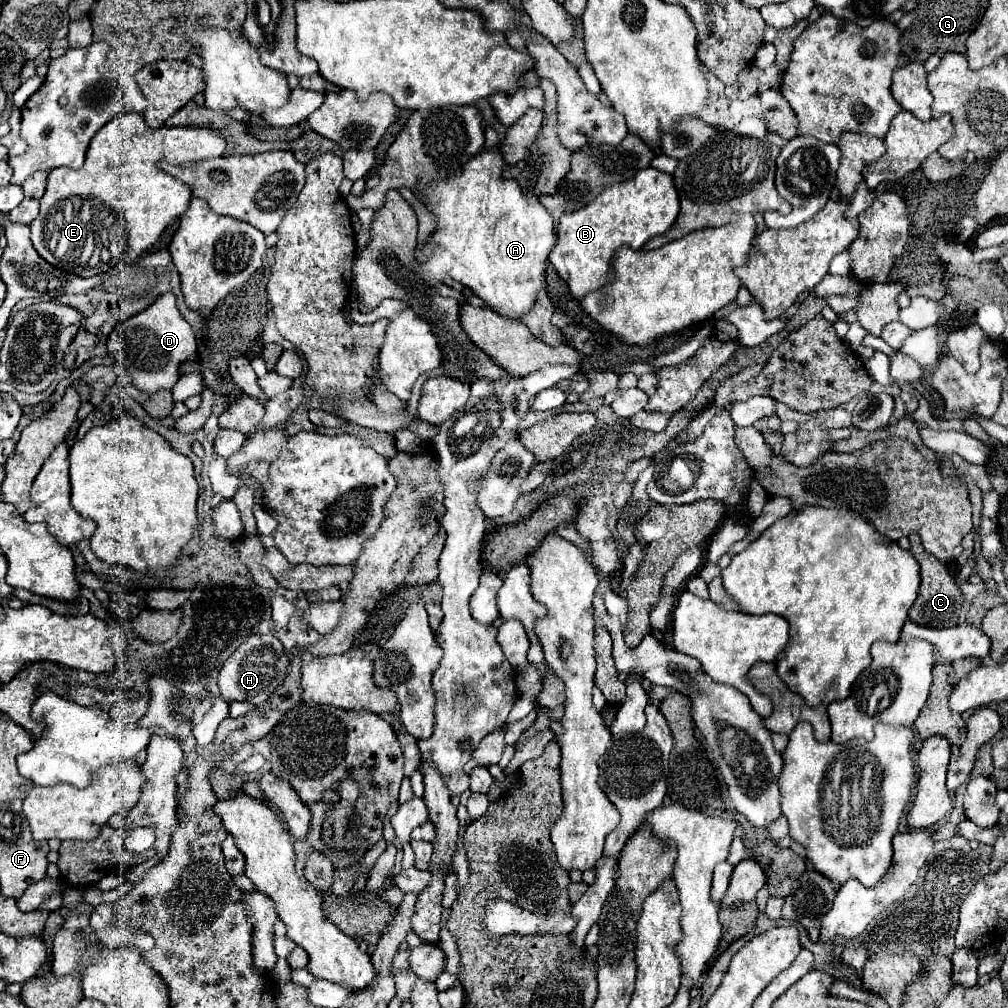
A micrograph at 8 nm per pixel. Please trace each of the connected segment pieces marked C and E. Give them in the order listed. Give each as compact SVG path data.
M909 533L909 541L911 541L911 555L917 559L919 567L921 567L921 589L919 589L919 597L913 603L911 611L909 611L909 619L923 625L923 627L953 627L959 623L959 615L961 615L961 603L963 603L963 595L961 589L957 587L955 579L949 575L945 563L941 563L939 559L935 559L933 555L929 555L917 533Z
M121 113L117 115L115 119L111 119L109 123L105 123L97 133L95 137L91 139L89 147L87 147L87 159L85 159L85 165L81 169L67 169L67 167L59 167L59 169L53 169L49 175L47 175L47 189L45 189L45 195L41 197L41 213L39 217L31 223L31 241L33 241L33 247L37 249L37 253L49 261L51 265L55 267L61 267L63 271L69 271L69 273L75 273L75 275L81 275L81 277L89 277L89 275L99 275L99 273L105 273L109 271L113 265L119 265L119 263L133 263L137 257L141 257L143 251L147 251L159 237L161 233L165 231L165 227L175 219L175 217L181 217L185 211L187 211L187 205L189 205L189 199L191 199L191 191L187 189L185 183L181 181L175 181L175 177L167 175L163 169L157 167L157 163L165 161L165 163L175 163L175 165L181 165L181 163L195 163L195 161L203 161L203 159L213 159L213 157L221 157L225 151L225 139L221 139L221 135L217 135L217 131L209 131L207 127L149 127L145 121L143 121L143 115L141 113Z

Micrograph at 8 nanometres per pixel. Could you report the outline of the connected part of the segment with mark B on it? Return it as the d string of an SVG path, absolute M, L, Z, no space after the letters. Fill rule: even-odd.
M647 167L633 179L617 183L601 191L589 205L561 215L557 225L557 243L551 249L549 261L557 269L559 277L569 285L569 293L575 299L583 299L585 293L597 291L613 279L611 261L613 253L627 245L641 249L651 237L665 233L679 215L679 197L673 185L673 177Z

